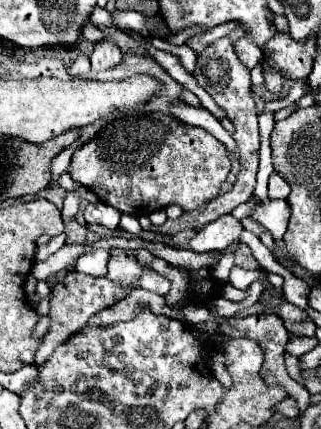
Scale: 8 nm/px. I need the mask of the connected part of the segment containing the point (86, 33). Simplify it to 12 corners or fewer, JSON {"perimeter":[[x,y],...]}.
{"perimeter":[[93,24],[83,26],[83,38],[97,44],[105,40],[107,34]]}

